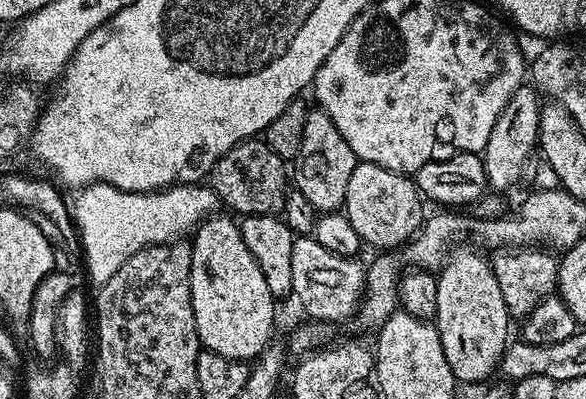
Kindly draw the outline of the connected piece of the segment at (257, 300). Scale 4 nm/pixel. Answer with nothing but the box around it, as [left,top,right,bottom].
[190,217,276,360]

